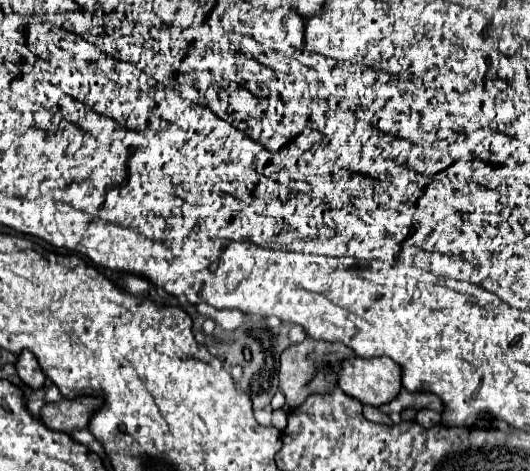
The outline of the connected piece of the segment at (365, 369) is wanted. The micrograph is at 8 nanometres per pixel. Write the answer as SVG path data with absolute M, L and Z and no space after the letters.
M387 356L381 358L349 358L339 374L339 388L357 398L361 404L381 406L401 392L401 366Z

